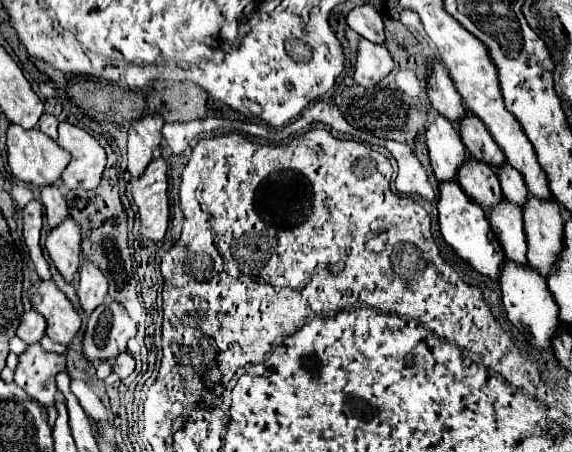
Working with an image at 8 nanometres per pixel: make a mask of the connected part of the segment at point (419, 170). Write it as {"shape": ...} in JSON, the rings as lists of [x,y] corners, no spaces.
{"shape":[[[386,140],[384,146],[388,148],[388,152],[394,156],[394,160],[397,162],[396,190],[400,194],[420,196],[420,198],[432,202],[434,200],[434,190],[428,182],[426,170],[422,168],[422,164],[414,156],[414,152],[406,144],[400,144],[400,142],[394,142],[394,140]]]}

